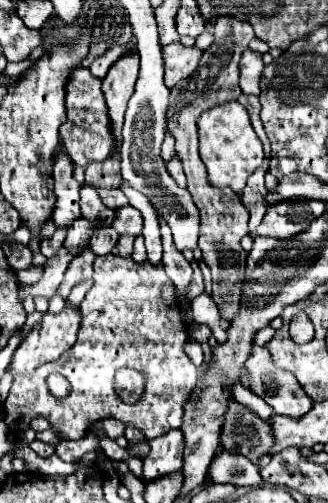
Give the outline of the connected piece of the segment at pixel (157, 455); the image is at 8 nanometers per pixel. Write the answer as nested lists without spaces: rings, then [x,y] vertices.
[[[172,429],[166,435],[154,437],[148,443],[150,443],[150,453],[144,455],[144,465],[142,465],[144,483],[166,477],[170,473],[178,473],[182,469],[184,435],[178,429]]]

